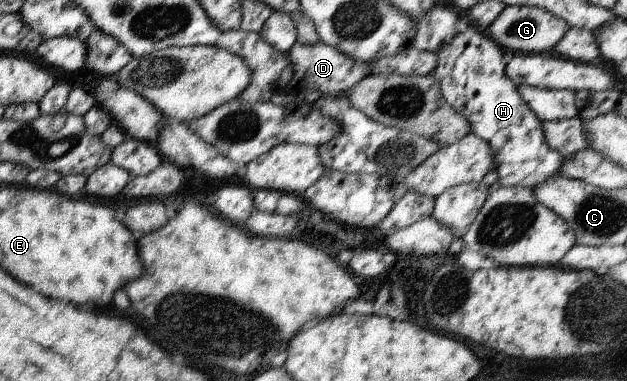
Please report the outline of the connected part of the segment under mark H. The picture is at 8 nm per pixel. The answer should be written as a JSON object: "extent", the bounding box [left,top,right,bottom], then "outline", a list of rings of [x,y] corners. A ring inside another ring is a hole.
{"extent":[432,24,563,189],"outline":[[[471,24],[442,44],[435,54],[436,68],[432,74],[438,81],[441,97],[446,105],[463,115],[470,133],[488,143],[497,174],[494,186],[532,189],[550,176],[561,174],[563,157],[546,146],[541,121],[520,98],[517,86],[505,74],[505,51]]]}

